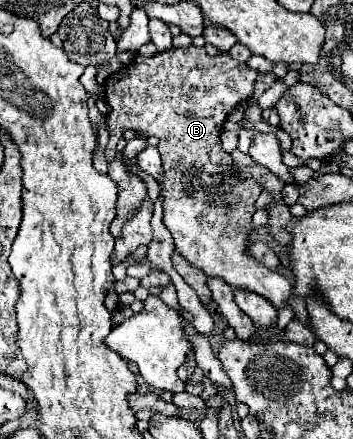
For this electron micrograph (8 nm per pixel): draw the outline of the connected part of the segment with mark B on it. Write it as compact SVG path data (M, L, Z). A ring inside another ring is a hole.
M190 44L186 48L172 48L166 52L158 52L148 58L136 54L128 66L122 66L118 72L110 74L104 82L104 100L110 108L110 112L106 116L110 140L108 140L104 154L106 154L108 162L112 162L116 158L116 142L118 142L118 138L122 138L124 130L136 130L146 136L156 136L160 140L158 150L160 150L162 168L164 168L162 182L160 182L162 200L164 200L162 202L164 204L164 224L174 238L176 250L192 266L204 270L206 276L220 276L234 288L244 288L244 290L262 294L276 308L282 308L284 304L290 302L290 306L296 312L296 318L306 322L308 312L306 312L304 298L290 300L290 296L292 296L290 282L282 274L272 272L266 266L262 266L262 262L252 258L252 254L248 252L250 234L254 230L254 224L252 224L252 214L256 210L254 204L262 192L262 186L254 184L252 178L246 178L238 170L232 156L228 152L224 152L222 140L220 140L226 116L240 102L244 102L252 96L256 76L258 76L256 70L248 68L246 62L238 62L238 60L230 58L228 52L208 56L204 48L198 48L194 44ZM188 188L192 190L192 194L186 192Z

